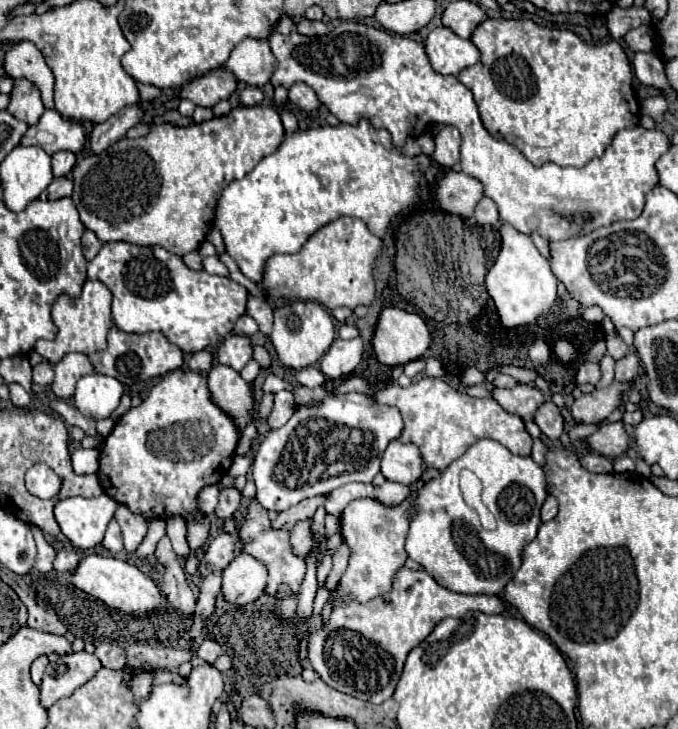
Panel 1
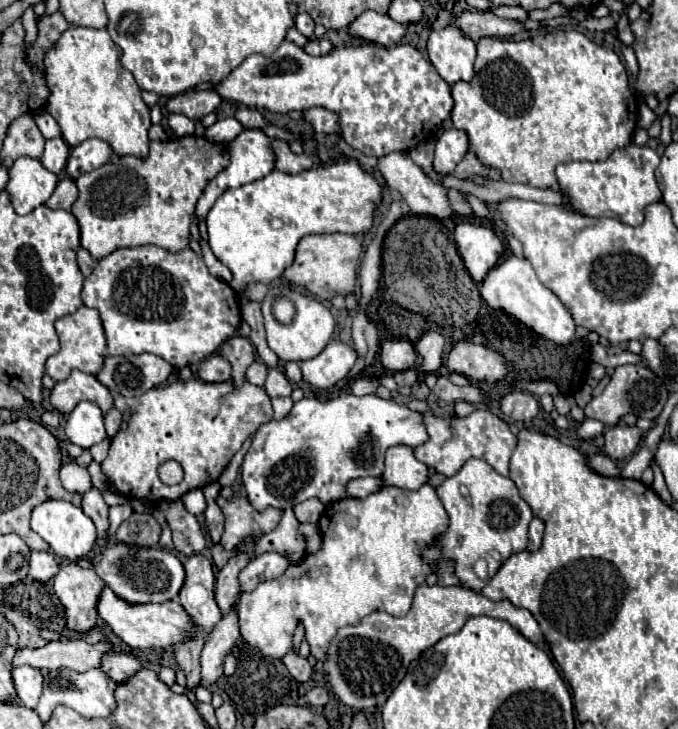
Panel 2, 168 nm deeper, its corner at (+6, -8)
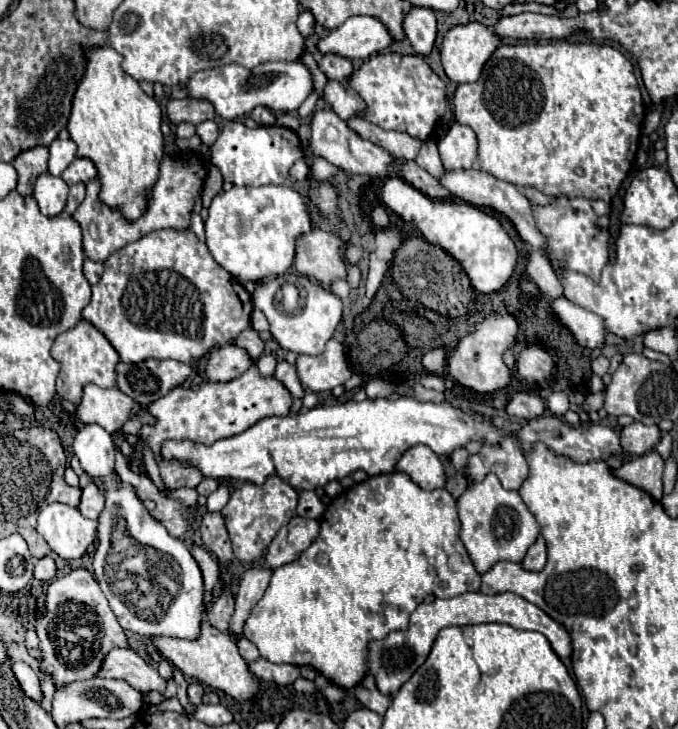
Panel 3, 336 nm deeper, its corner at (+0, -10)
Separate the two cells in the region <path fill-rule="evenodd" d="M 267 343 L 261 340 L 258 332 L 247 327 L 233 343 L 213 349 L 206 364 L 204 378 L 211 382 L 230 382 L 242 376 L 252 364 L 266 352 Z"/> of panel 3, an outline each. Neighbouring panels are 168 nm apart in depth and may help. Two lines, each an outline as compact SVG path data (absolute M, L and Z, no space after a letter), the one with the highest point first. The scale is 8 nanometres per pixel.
M252 327L242 330L233 341L233 344L245 348L254 361L258 360L260 355L263 355L267 350L267 348L264 348L267 347L267 343L261 340L258 332Z
M233 343L213 349L207 362L204 378L220 383L239 378L255 364L245 348Z

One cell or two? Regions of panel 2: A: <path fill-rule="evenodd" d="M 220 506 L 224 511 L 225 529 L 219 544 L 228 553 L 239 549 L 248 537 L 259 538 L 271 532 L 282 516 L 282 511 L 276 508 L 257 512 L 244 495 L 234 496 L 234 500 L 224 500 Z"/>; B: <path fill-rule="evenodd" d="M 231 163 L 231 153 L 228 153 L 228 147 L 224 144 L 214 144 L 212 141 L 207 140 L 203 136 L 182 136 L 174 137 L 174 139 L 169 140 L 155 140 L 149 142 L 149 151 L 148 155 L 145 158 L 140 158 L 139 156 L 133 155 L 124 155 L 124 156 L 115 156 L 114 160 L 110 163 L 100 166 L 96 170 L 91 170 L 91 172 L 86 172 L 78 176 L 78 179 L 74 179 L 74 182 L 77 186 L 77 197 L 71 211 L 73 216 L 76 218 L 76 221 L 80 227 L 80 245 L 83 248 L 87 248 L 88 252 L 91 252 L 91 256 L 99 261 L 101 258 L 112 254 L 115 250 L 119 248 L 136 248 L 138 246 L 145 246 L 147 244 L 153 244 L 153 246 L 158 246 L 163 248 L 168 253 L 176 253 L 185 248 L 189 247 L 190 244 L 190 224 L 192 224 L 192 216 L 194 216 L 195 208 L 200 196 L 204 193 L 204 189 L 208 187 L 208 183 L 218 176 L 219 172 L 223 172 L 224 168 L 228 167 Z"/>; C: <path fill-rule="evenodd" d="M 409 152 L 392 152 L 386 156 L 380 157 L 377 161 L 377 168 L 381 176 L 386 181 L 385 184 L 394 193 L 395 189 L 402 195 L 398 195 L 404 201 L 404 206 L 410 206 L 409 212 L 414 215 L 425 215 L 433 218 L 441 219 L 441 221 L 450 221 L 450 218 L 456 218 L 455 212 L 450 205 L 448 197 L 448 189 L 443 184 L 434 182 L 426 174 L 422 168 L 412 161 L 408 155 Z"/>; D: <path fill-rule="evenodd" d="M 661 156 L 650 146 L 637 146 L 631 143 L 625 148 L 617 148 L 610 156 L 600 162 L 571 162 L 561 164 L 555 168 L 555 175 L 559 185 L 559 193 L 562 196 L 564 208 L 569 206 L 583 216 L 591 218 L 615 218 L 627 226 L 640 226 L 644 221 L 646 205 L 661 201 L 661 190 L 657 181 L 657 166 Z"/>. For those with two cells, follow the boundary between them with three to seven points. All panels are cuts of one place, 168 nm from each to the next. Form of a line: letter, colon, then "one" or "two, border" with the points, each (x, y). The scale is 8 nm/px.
A: one
B: one
C: one
D: one

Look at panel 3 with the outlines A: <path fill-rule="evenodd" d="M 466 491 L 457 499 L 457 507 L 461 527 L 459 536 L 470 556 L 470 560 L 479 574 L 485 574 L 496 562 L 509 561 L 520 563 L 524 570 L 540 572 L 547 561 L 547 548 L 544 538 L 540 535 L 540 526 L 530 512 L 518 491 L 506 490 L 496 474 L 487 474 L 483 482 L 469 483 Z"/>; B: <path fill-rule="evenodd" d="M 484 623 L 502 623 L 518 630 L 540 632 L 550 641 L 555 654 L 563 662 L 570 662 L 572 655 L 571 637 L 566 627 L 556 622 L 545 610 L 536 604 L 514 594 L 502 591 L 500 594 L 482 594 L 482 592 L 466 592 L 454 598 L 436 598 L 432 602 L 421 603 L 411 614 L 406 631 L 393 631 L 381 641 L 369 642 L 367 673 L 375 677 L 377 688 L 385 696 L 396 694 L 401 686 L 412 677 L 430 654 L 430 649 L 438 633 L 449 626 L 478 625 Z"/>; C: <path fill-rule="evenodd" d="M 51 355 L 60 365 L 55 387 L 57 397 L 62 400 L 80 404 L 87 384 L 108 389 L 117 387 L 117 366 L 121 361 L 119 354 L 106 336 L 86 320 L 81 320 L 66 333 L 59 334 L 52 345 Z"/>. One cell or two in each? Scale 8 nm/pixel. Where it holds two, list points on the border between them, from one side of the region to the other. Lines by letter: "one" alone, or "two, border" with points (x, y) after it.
A: two, border (539, 534), (528, 549), (518, 562)
B: one
C: one

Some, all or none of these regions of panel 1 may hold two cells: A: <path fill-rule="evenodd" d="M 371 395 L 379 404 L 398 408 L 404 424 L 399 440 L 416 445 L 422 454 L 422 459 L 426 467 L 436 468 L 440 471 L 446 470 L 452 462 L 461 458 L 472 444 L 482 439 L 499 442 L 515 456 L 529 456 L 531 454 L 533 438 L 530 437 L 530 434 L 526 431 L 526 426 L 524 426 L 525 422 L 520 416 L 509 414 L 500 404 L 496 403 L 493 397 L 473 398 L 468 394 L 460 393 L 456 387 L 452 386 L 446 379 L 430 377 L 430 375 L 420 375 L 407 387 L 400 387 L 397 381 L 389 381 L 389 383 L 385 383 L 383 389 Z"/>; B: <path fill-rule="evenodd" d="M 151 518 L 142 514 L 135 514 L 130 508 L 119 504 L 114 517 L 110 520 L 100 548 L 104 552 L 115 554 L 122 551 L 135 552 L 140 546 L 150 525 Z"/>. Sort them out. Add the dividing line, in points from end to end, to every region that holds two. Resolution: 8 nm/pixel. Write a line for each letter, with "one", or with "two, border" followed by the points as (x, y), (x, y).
A: one
B: two, border (114, 516), (122, 534), (124, 547)

